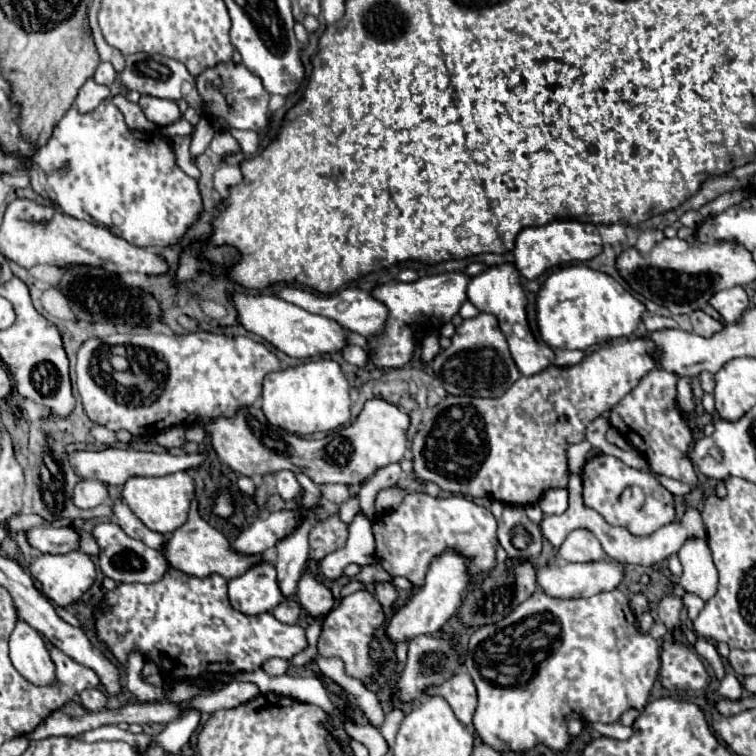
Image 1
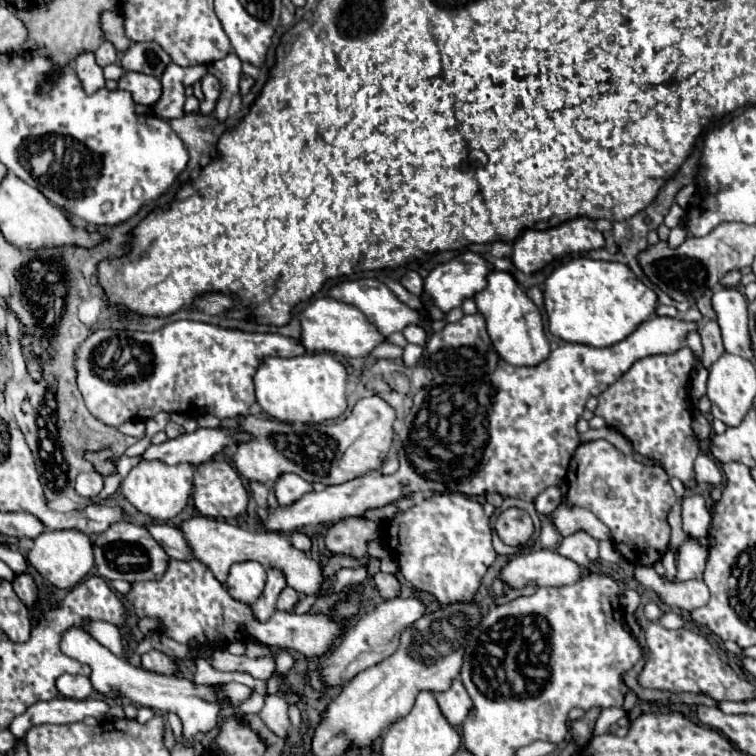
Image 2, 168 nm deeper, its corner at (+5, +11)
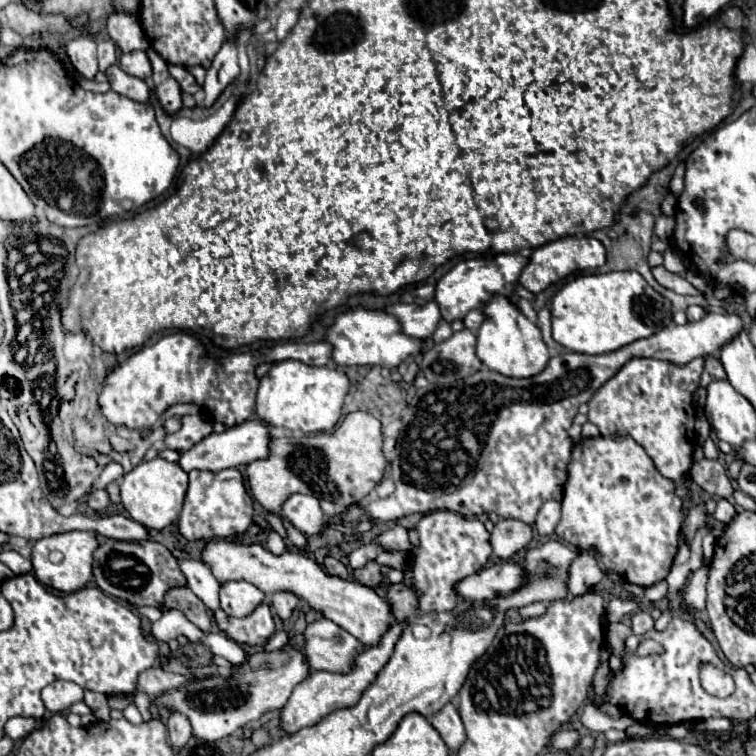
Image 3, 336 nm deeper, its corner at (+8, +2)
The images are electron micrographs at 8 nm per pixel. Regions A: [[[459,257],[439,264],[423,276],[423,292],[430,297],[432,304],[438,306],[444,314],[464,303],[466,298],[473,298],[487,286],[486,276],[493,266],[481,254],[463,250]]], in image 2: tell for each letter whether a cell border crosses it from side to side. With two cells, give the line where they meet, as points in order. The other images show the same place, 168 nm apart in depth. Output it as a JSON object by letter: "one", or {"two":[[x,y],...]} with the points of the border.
{"A":"one"}

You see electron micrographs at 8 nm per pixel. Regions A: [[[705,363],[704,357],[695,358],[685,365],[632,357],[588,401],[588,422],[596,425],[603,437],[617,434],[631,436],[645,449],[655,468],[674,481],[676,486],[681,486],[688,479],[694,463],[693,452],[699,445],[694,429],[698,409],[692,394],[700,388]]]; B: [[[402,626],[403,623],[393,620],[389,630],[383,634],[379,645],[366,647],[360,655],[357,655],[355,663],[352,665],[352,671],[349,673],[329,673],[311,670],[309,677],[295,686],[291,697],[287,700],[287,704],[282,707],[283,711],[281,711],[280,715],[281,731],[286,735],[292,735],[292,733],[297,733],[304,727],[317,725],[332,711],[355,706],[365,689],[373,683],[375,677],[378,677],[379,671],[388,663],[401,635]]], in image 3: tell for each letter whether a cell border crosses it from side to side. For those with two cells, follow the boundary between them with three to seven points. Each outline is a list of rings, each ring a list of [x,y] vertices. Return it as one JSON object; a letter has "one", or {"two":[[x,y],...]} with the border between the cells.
{"A":"one","B":"one"}

